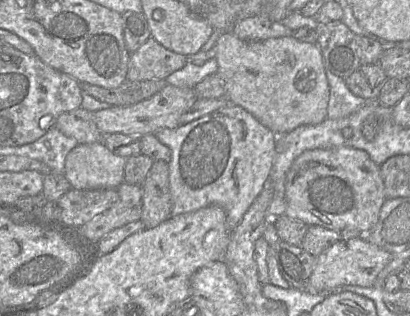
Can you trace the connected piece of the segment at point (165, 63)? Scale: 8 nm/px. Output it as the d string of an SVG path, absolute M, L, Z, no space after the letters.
M150 37L131 54L127 81L162 80L182 69L187 56L166 49Z

